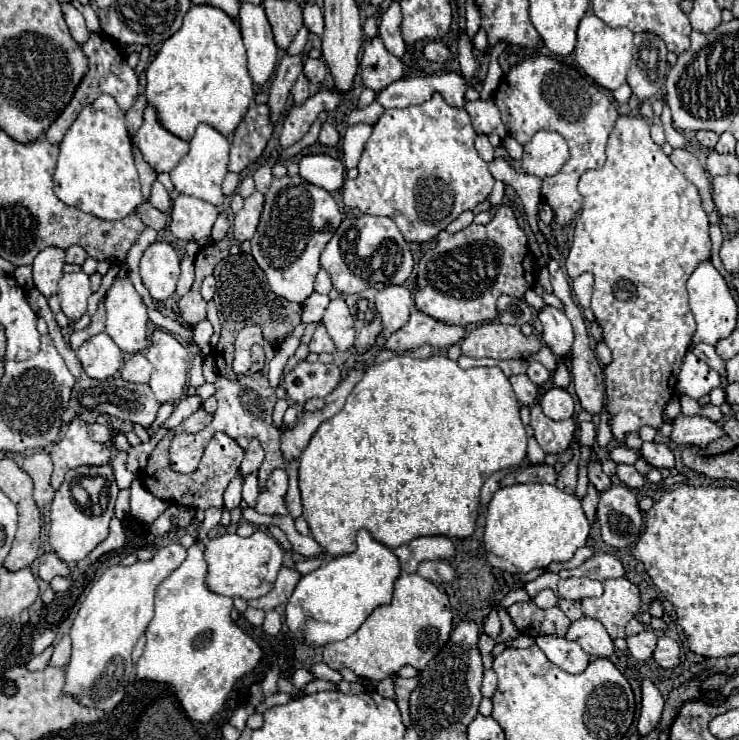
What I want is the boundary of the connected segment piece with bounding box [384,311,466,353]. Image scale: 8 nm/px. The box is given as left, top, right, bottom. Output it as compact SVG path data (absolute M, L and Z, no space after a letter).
M412 311L410 321L396 331L392 337L386 339L384 349L390 351L414 351L422 345L432 345L432 347L450 347L458 343L466 335L464 327L454 327L454 325L444 325L422 311Z

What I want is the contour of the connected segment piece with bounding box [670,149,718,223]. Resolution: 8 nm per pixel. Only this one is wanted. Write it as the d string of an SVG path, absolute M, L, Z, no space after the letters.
M674 149L674 153L670 155L670 161L686 175L688 181L692 181L698 187L702 205L710 217L710 223L718 223L718 213L714 211L712 195L710 195L710 177L706 175L706 169L702 167L702 163L688 149Z

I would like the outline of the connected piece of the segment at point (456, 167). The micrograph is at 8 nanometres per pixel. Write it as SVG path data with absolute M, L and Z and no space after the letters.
M440 93L432 95L432 99L424 101L422 105L386 109L376 121L374 131L364 145L364 153L358 163L358 177L344 181L342 199L348 207L356 207L362 213L390 217L406 241L430 241L440 231L444 231L446 225L452 223L460 213L472 211L492 193L494 177L488 171L488 163L480 159L474 149L476 137L478 135L470 123L466 109L448 105Z

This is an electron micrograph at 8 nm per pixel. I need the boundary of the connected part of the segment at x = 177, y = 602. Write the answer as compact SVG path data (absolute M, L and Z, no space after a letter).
M194 543L188 549L186 561L156 589L156 601L154 601L154 617L146 629L146 645L144 653L136 663L136 677L148 679L148 681L162 681L174 687L176 699L180 701L180 707L186 711L186 715L192 721L208 723L222 707L232 691L234 683L250 673L258 661L262 659L260 647L254 643L252 637L248 637L230 617L232 611L232 599L212 593L206 587L206 561L202 549Z

